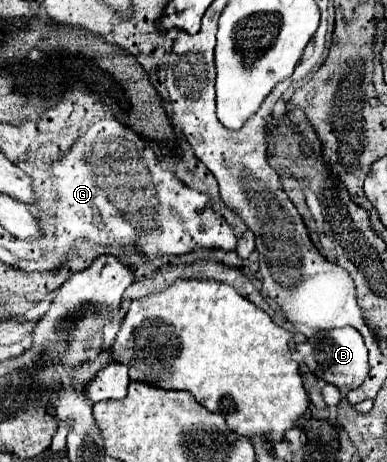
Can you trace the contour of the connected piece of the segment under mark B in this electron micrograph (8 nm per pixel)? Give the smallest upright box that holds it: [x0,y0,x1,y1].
[297,327,369,389]

